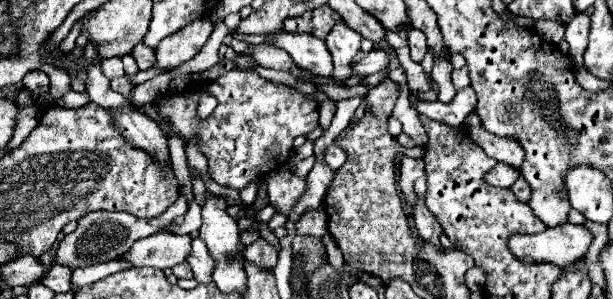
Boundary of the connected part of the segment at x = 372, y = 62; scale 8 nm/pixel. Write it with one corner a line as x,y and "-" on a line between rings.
371,50
365,54
363,60
359,62
353,62
351,64
351,70
353,74
359,74
359,76
369,76
369,74
375,74
375,72
381,72
385,70
389,64
389,56
385,52
379,52
379,50

